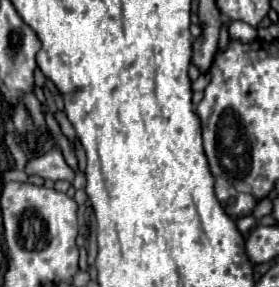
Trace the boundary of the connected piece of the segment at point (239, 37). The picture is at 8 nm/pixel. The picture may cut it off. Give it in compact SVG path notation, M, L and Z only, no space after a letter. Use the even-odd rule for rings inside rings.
M232 21L228 25L228 35L230 39L236 39L240 43L250 43L258 38L258 31L246 23L238 23L238 21Z

